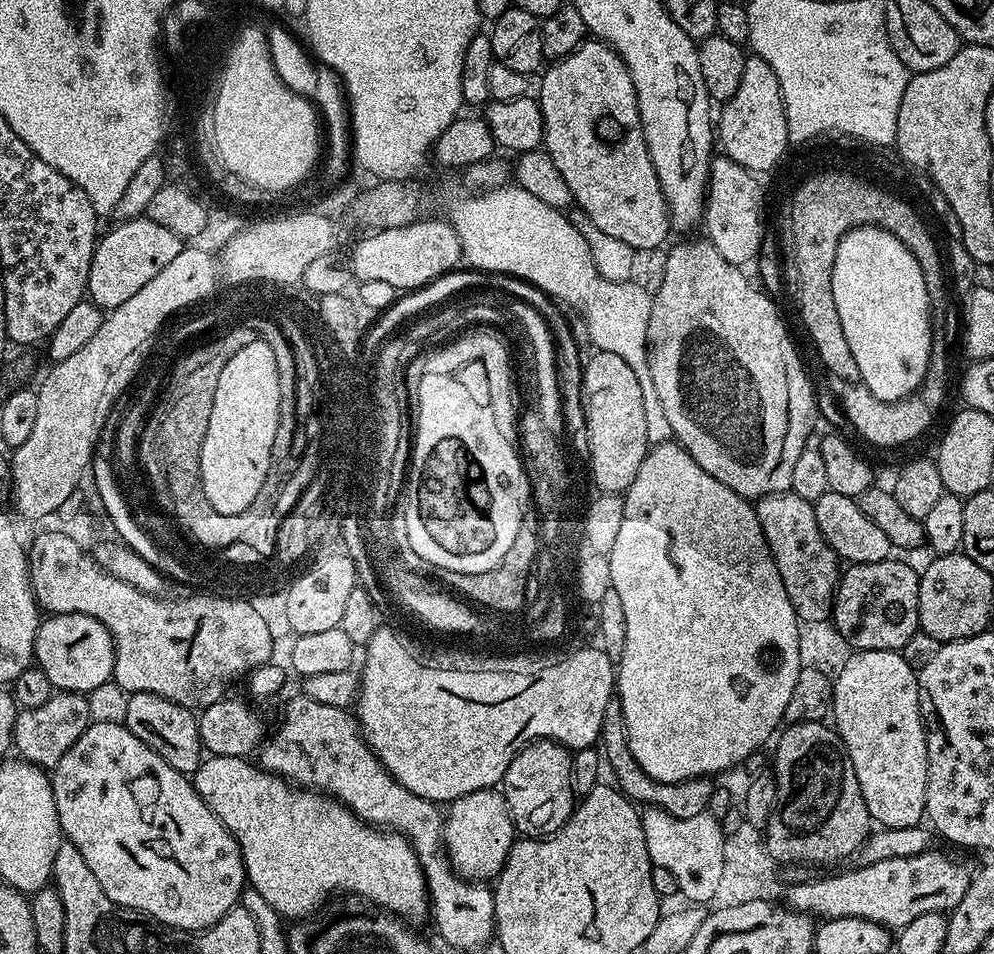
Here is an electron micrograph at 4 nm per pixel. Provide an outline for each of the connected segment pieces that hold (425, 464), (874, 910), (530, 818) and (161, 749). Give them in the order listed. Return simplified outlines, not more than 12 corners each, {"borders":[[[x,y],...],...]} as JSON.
{"borders":[[[486,364],[418,374],[410,546],[467,576],[530,508]],[[929,850],[791,885],[813,918],[899,930],[950,913],[973,875]],[[533,740],[502,784],[517,833],[543,838],[574,807],[573,753]],[[134,692],[124,724],[174,770],[202,759],[193,709]]]}

